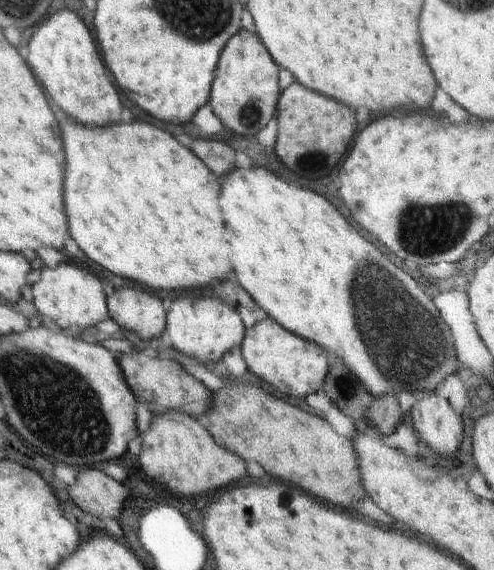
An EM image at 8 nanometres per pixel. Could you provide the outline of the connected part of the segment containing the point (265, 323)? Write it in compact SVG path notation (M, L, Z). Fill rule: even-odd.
M268 316L253 328L247 329L240 347L249 370L253 370L259 378L267 380L269 384L273 384L279 392L291 396L307 396L309 392L323 389L325 374L329 372L325 350L281 328L271 317Z

